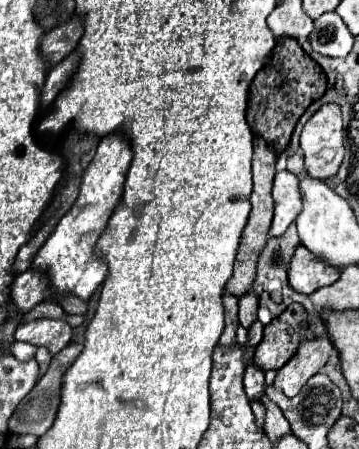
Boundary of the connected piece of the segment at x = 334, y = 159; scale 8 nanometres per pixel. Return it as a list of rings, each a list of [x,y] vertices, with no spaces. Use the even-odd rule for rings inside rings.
[[[323,105],[301,131],[305,169],[313,179],[329,179],[343,161],[343,123],[339,105]]]

